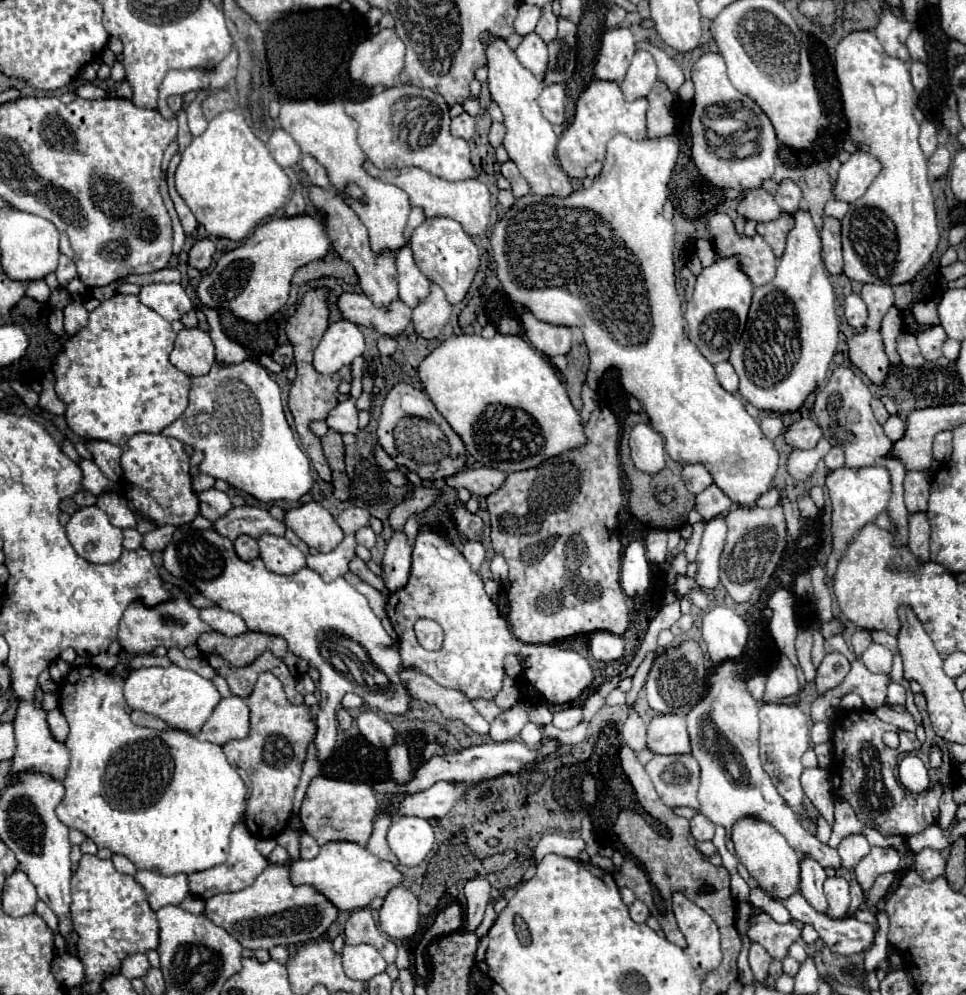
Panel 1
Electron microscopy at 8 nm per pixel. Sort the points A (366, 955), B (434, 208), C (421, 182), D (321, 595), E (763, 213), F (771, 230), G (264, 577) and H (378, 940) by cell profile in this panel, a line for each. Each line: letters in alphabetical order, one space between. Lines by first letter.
A
B C
D G
E
F
H

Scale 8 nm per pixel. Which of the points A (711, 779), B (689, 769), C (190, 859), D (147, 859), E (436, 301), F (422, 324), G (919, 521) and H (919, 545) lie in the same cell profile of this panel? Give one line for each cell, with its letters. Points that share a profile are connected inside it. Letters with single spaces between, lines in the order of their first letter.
A
B
C D
E F
G H

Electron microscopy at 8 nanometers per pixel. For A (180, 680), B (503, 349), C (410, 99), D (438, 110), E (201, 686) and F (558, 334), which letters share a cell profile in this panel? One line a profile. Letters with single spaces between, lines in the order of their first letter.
A E
B
C D
F

